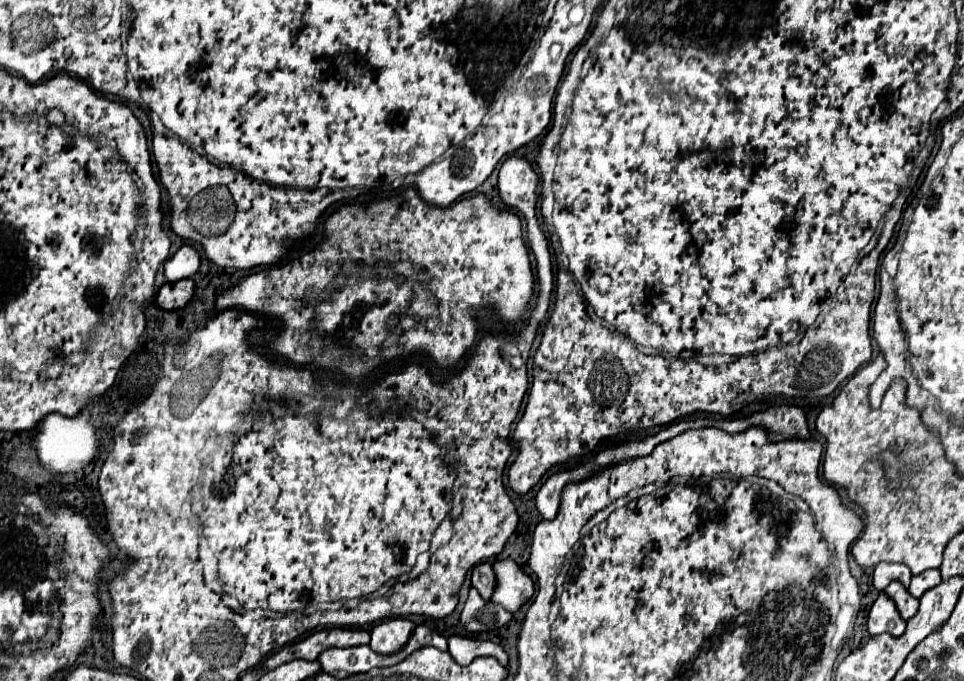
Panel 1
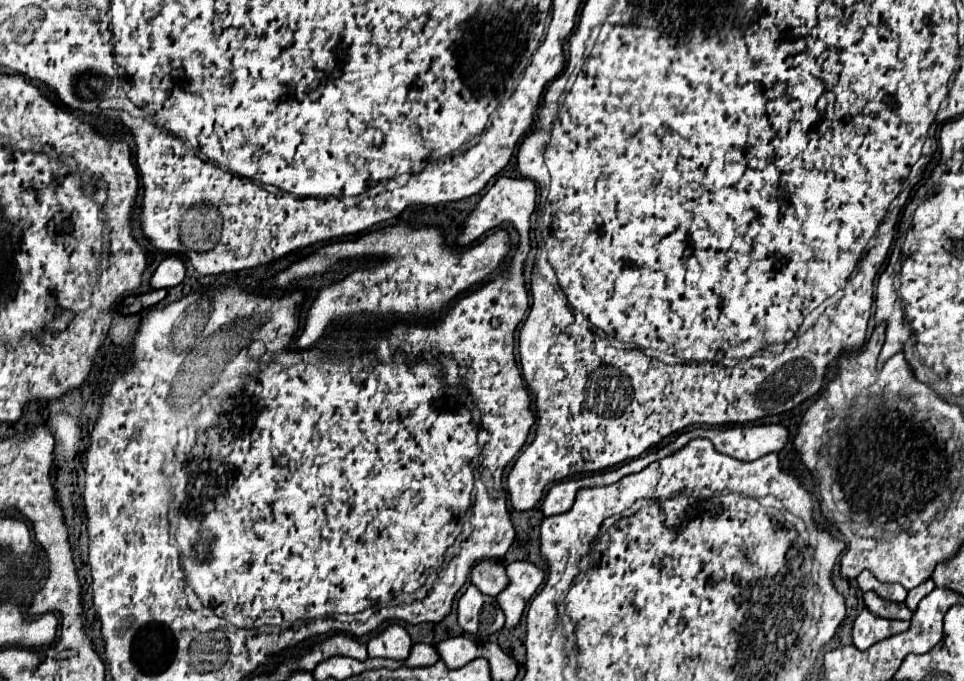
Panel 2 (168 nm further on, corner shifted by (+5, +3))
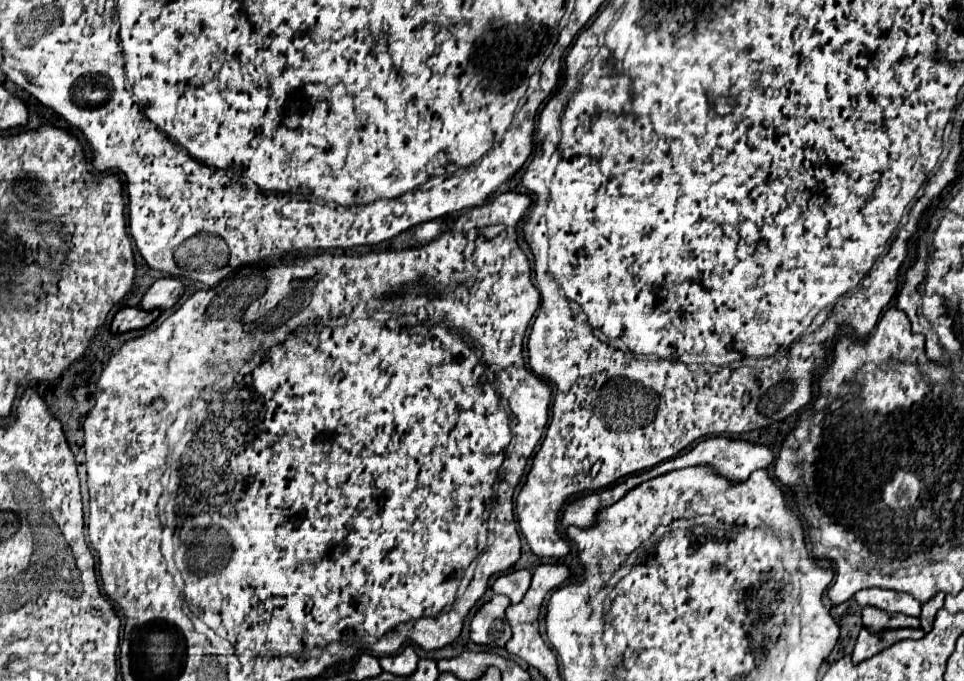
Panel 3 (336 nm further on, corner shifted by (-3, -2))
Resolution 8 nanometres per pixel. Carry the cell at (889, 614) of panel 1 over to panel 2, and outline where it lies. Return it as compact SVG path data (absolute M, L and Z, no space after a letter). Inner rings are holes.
M863 609L861 615L855 619L853 623L853 645L859 651L869 649L873 643L891 637L895 633L907 631L909 629L909 621L893 621L893 619L883 619L883 617L875 617L871 611Z

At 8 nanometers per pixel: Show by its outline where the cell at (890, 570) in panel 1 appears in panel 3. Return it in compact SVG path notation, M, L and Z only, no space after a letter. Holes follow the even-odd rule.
M865 588L855 594L855 600L861 606L877 606L885 612L903 612L907 616L919 616L921 604L913 600L913 596L907 596L905 592L895 590L881 590L881 588Z

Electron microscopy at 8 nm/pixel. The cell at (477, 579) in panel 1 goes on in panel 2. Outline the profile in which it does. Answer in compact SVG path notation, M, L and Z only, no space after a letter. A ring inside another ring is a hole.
M497 561L477 563L471 571L471 583L475 587L479 587L479 591L483 591L485 595L497 597L509 585L505 565L497 563Z

